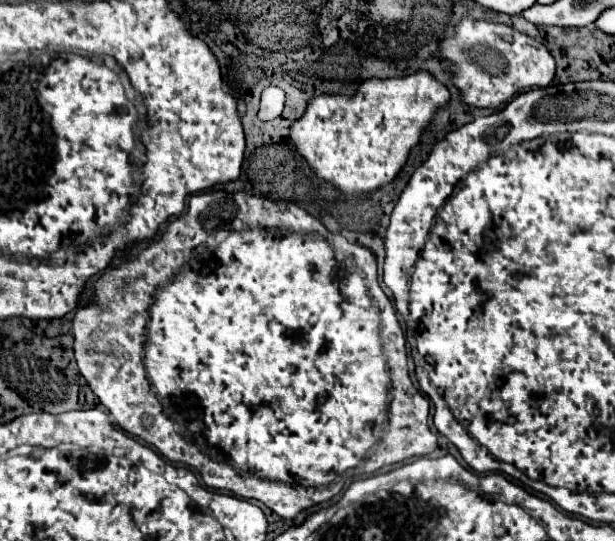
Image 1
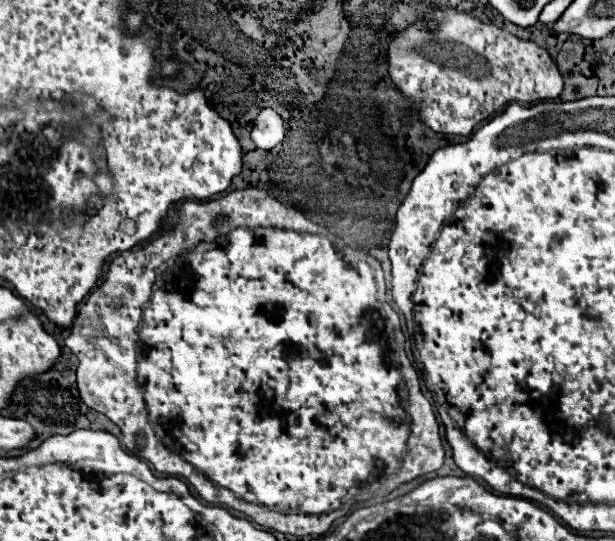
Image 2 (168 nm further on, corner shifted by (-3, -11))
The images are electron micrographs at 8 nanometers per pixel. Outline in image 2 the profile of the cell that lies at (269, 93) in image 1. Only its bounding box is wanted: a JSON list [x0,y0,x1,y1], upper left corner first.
[252,109,284,151]

